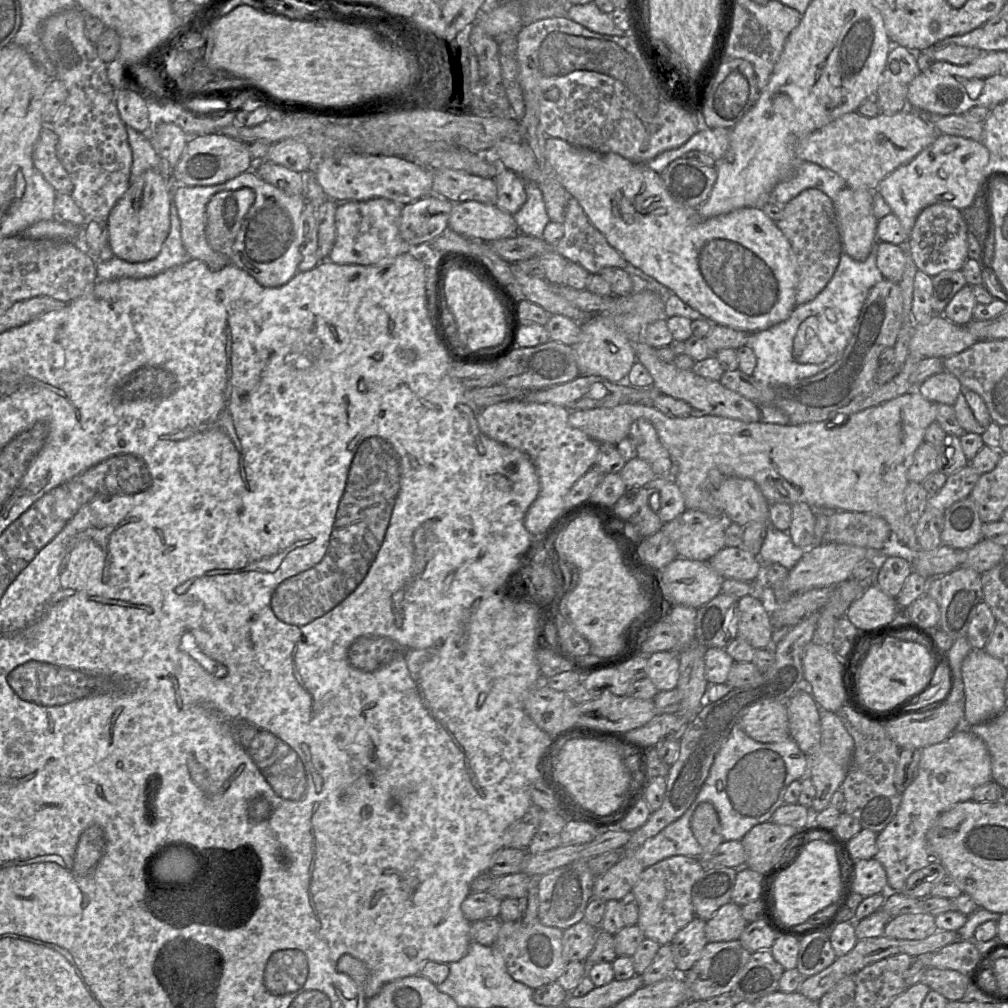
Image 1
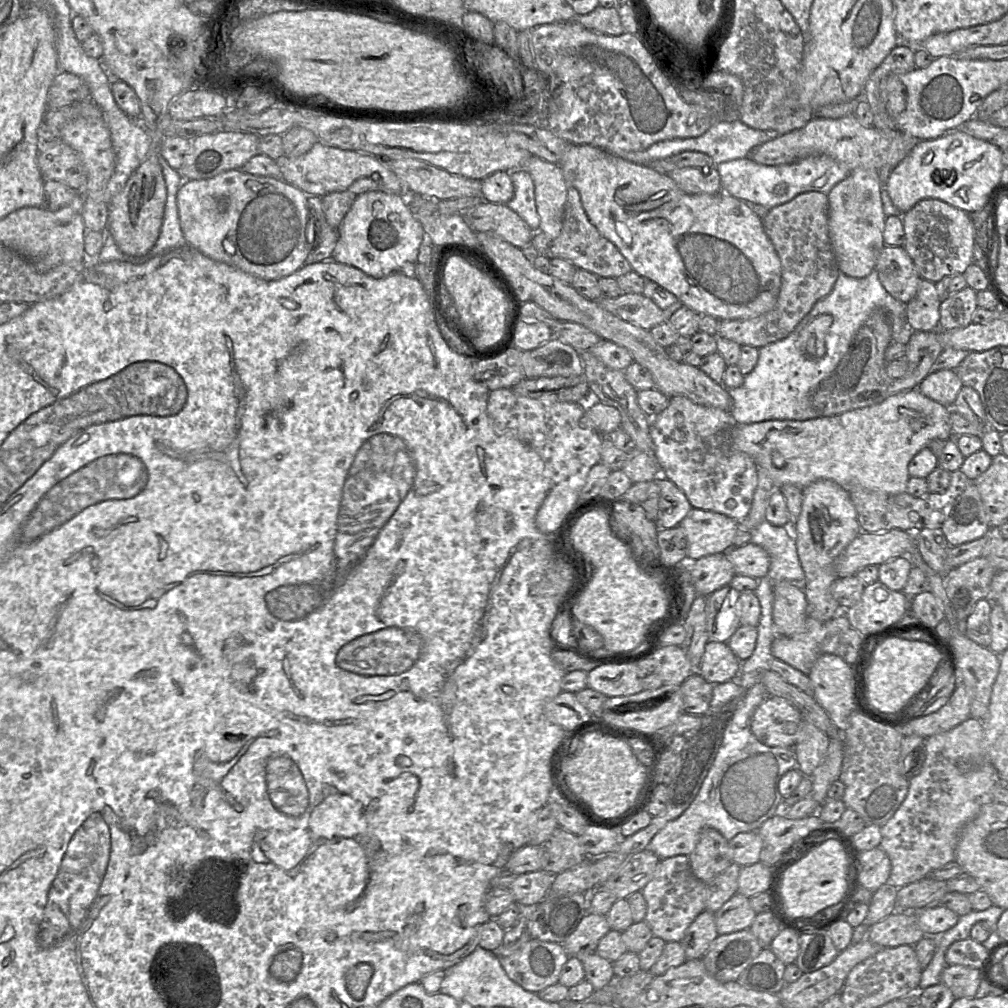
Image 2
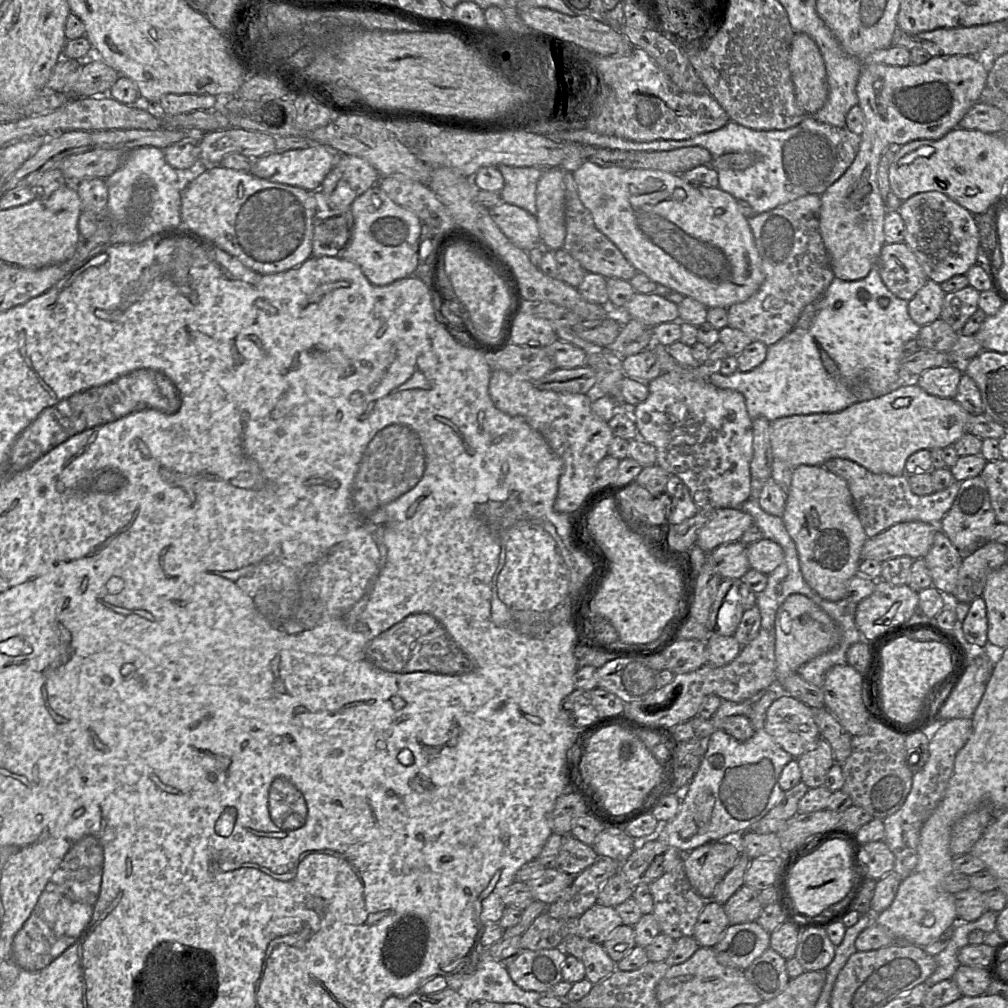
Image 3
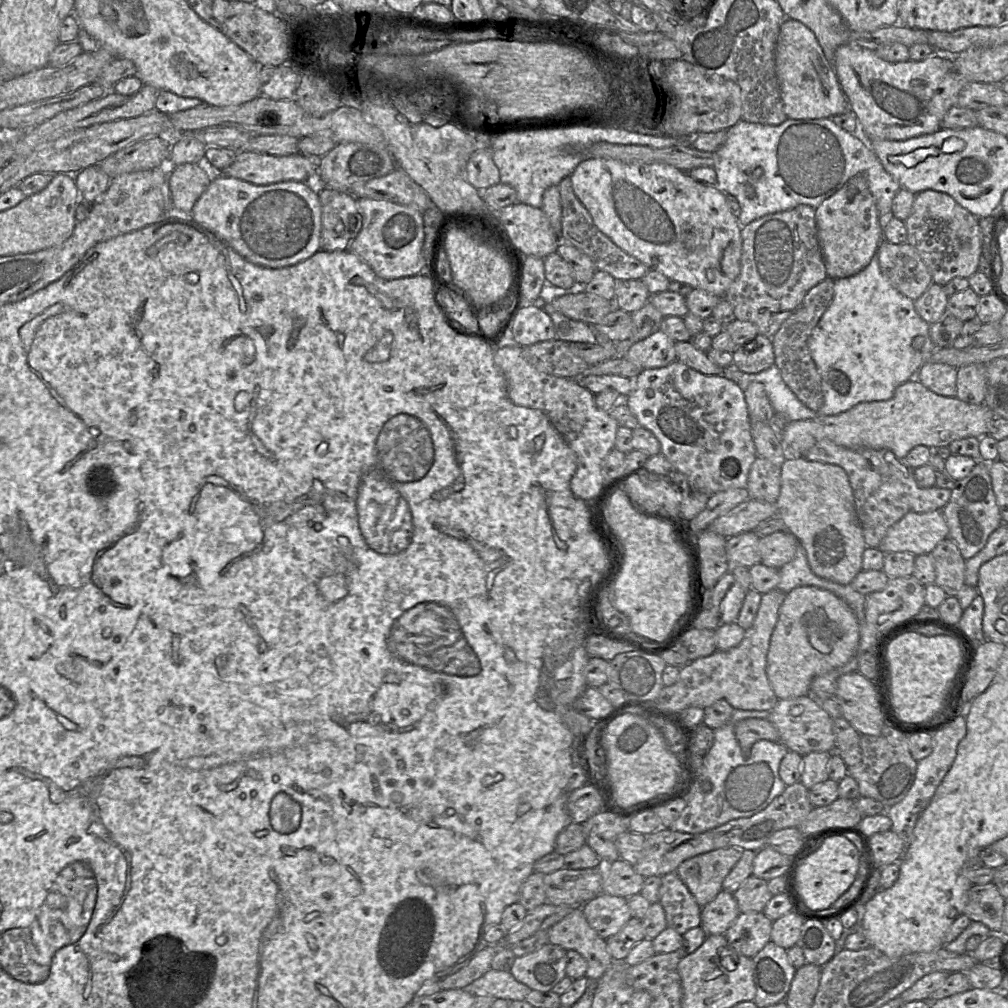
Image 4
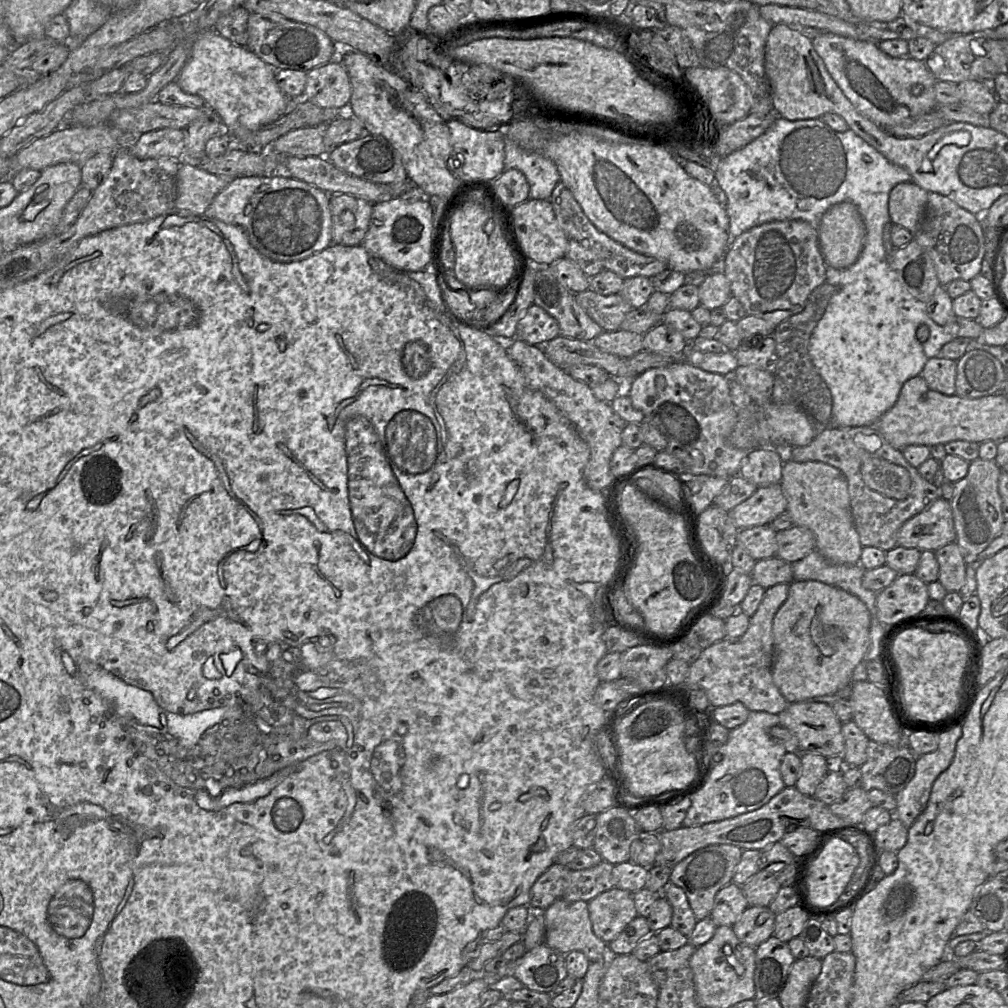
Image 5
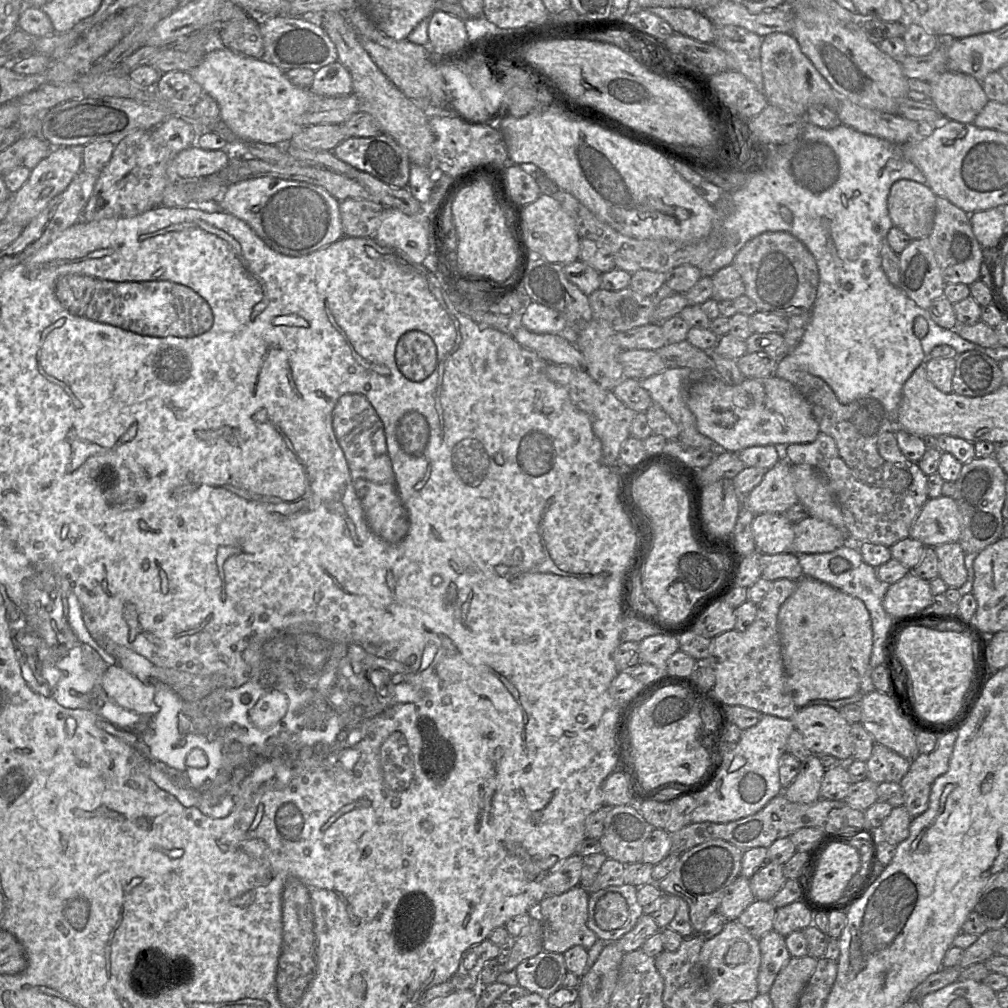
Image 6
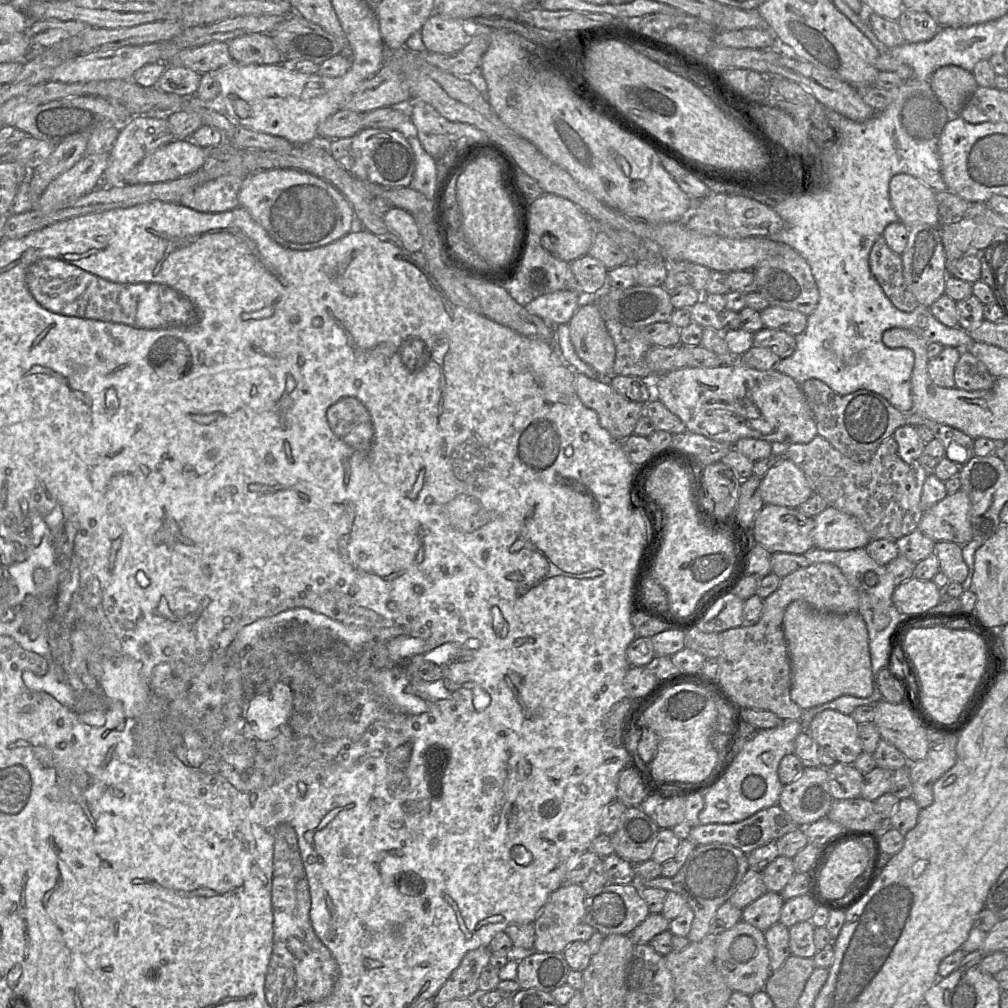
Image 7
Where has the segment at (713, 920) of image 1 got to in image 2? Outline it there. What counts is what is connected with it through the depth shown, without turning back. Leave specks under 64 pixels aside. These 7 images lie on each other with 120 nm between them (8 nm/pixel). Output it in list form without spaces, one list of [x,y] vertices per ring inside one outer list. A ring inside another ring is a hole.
[[[736,893],[714,915],[717,933],[724,935],[749,929],[757,914],[750,906],[750,898]]]

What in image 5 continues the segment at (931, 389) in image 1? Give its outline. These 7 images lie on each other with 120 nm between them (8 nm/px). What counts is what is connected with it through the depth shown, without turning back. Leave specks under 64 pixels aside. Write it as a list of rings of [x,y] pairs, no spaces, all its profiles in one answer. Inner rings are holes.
[[[939,357],[930,358],[921,376],[932,390],[947,396],[956,394],[957,361]]]

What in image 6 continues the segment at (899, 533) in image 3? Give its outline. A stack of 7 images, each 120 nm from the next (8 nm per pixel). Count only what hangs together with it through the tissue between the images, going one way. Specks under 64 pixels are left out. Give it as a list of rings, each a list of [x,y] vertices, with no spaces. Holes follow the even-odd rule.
[[[954,498],[928,499],[910,528],[910,538],[927,547],[959,542],[960,511]]]

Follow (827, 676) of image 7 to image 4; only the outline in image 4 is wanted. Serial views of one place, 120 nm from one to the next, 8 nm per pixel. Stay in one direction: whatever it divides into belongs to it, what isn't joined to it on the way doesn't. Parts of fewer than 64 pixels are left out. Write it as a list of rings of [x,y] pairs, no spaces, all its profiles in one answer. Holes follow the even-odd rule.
[[[815,586],[789,591],[779,610],[766,661],[766,675],[777,698],[808,695],[814,678],[842,667],[857,654],[859,640],[857,618],[838,596]]]

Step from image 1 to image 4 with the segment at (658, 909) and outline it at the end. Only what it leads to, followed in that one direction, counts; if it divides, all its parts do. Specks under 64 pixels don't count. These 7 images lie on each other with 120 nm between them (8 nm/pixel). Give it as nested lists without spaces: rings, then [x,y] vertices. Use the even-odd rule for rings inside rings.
[[[676,871],[662,876],[659,902],[665,911],[668,927],[674,929],[680,935],[683,935],[688,930],[701,925],[702,908],[699,906],[694,896]]]

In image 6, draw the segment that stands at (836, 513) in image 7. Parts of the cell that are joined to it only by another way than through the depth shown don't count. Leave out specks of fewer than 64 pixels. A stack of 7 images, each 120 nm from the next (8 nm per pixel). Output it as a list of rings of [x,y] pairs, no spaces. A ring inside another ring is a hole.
[[[811,516],[795,523],[794,532],[791,552],[797,555],[832,552],[847,541],[846,531]]]

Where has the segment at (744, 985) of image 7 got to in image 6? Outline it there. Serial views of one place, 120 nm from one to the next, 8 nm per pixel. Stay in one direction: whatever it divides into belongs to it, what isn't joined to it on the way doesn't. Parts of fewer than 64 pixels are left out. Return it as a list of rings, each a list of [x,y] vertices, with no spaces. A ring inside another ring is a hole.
[[[738,920],[728,921],[718,935],[705,941],[700,951],[700,962],[710,993],[719,1007],[735,1002],[751,1002],[759,995],[760,939],[754,937]]]

